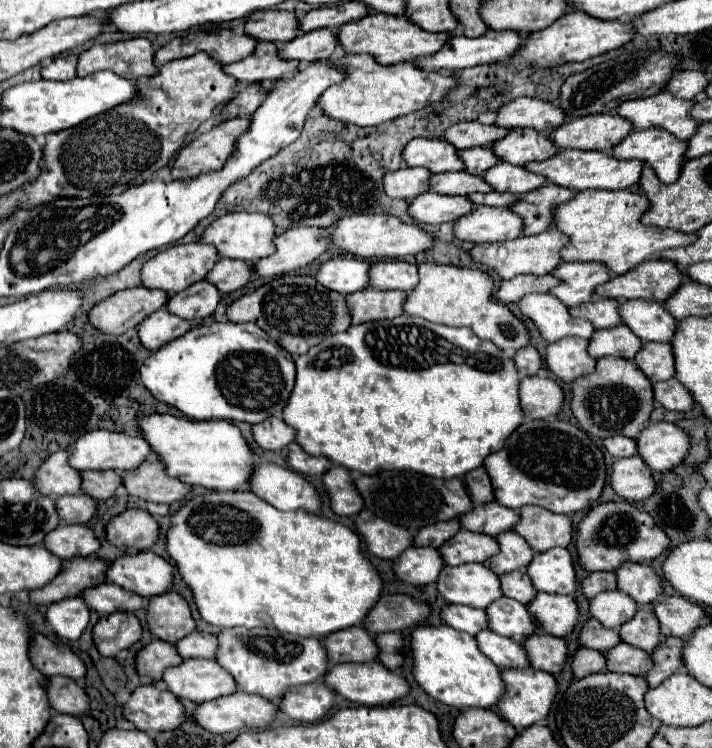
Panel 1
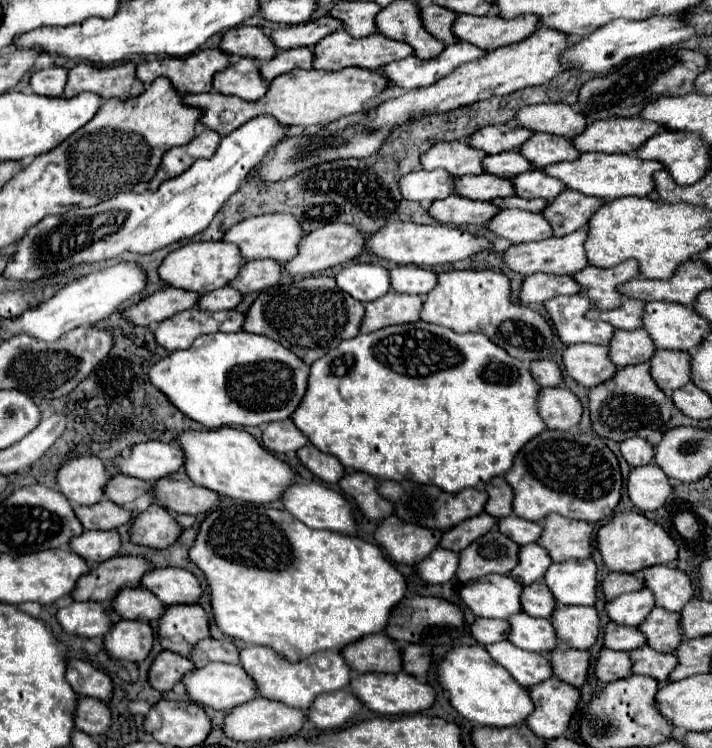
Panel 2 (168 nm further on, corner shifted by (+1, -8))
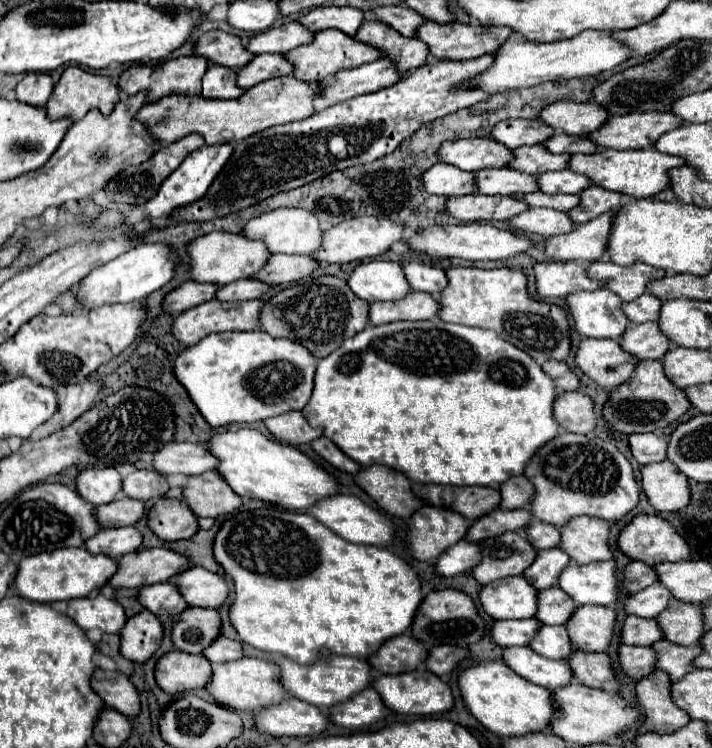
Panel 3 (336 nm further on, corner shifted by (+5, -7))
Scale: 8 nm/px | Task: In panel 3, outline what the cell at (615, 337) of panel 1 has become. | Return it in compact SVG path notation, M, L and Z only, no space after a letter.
M642 323L630 325L626 335L620 337L620 345L638 359L662 359L670 349L670 339L660 331L658 323Z

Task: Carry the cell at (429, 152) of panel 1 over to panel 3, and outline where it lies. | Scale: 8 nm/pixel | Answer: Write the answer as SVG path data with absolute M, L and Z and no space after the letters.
M484 137L484 139L460 139L444 143L440 149L440 159L464 171L476 173L488 167L506 167L514 159L514 155L504 143Z

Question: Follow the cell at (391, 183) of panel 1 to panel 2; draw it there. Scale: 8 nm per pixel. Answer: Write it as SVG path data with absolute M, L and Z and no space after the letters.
M412 170L410 174L398 180L398 188L402 198L414 202L434 202L442 196L434 194L452 194L452 176L444 170Z

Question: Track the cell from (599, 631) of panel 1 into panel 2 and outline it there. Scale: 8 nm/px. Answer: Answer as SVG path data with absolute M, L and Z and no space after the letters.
M608 622L604 628L604 648L630 652L630 650L640 648L644 644L646 644L646 640L638 632L638 628L624 628L624 626L618 626L614 622Z

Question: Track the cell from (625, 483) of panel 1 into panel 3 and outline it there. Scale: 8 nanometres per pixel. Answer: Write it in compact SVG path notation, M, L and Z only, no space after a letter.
M670 461L642 467L642 487L656 511L680 511L690 503L688 477Z

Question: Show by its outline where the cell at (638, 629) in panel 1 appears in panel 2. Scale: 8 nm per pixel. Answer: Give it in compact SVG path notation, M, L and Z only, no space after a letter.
M654 608L646 620L638 626L638 630L646 636L646 644L656 652L674 652L678 648L680 634L680 616L668 612L664 608Z

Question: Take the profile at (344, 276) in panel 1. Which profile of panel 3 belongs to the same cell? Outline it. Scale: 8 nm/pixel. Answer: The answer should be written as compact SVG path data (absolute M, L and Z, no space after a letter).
M372 259L358 265L352 271L348 285L360 299L368 303L398 301L404 299L404 295L412 293L412 287L404 277L402 265L382 259Z

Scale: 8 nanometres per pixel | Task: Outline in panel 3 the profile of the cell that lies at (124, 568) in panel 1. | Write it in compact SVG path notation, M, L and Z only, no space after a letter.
M192 567L174 577L176 585L188 605L220 609L228 597L228 583L224 577L210 573L204 567Z

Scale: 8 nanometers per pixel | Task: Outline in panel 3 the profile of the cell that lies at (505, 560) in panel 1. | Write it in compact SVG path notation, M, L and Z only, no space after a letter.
M552 549L552 551L540 551L536 557L536 563L524 571L524 577L538 589L550 589L558 585L560 573L566 569L570 563L570 557L564 555L564 549Z

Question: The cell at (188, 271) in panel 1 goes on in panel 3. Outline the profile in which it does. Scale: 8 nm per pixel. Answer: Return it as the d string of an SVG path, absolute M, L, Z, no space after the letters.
M208 233L200 239L194 239L188 245L188 253L190 253L192 279L200 283L216 283L220 287L238 279L254 277L268 263L272 255L264 241L248 239L244 235L234 235L234 233Z

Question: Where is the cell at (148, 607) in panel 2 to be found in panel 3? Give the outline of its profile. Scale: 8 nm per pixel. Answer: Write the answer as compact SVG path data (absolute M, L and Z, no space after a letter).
M172 581L142 587L138 601L158 617L180 615L184 609L188 609L186 599L178 593L178 587Z

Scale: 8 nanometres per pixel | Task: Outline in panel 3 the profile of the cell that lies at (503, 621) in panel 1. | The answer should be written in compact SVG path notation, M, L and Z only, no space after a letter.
M542 625L536 639L532 639L530 647L540 653L542 657L548 657L548 659L556 659L556 661L562 661L562 659L568 659L574 651L572 643L570 643L570 637L568 637L568 631L566 627L552 627L552 625Z

